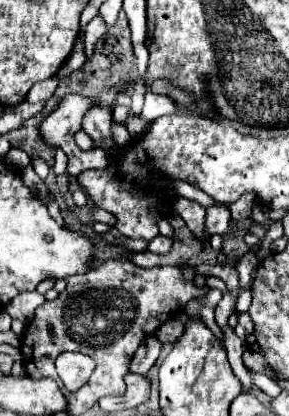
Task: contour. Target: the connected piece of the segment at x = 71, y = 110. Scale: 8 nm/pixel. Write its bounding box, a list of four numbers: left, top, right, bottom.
[39,94,93,176]

